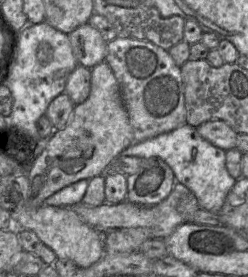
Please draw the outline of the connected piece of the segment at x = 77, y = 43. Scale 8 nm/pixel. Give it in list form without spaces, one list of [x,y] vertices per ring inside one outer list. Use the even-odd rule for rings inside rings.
[[[85,23],[68,34],[74,56],[78,63],[88,68],[105,60],[108,42],[101,33]]]

